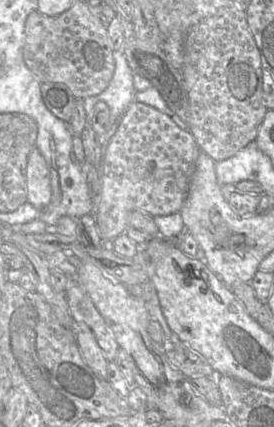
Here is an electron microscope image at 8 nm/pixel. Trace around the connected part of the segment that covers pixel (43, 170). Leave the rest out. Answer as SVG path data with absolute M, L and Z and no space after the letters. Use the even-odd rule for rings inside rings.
M37 147L33 148L28 155L26 188L27 201L37 209L44 209L51 202L49 167Z

